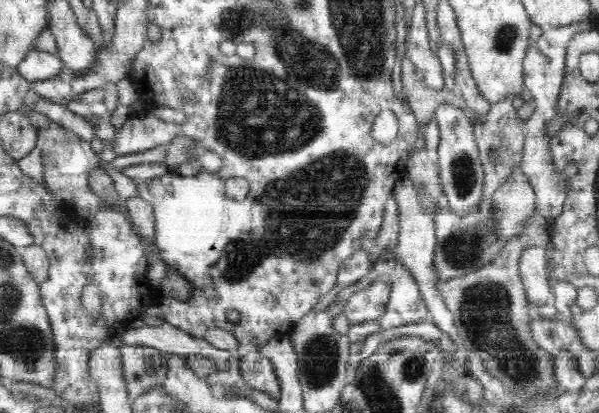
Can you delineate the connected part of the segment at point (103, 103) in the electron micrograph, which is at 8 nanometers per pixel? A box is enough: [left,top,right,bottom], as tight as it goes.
[65,90,118,143]

